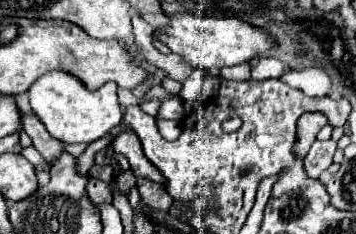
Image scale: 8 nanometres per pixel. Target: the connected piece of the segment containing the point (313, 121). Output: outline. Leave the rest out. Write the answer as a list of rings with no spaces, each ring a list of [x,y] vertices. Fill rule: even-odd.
[[[306,112],[298,120],[298,154],[302,154],[302,158],[306,156],[310,144],[314,142],[314,138],[318,134],[318,130],[326,124],[328,124],[328,120],[320,112]]]

